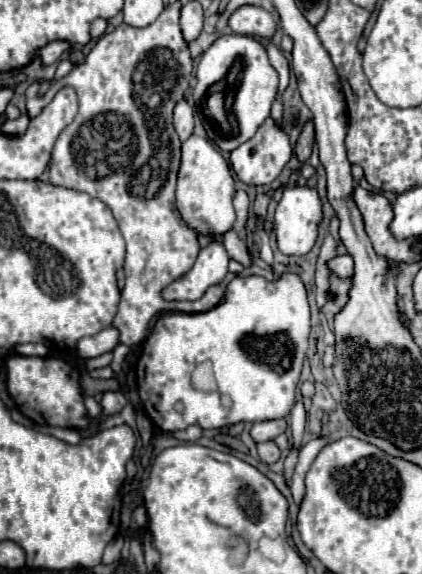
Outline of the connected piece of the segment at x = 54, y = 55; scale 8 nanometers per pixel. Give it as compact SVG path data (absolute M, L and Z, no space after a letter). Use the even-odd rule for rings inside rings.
M50 41L42 51L40 51L40 59L44 61L44 65L52 65L60 59L60 55L64 51L70 49L70 43L68 41Z

